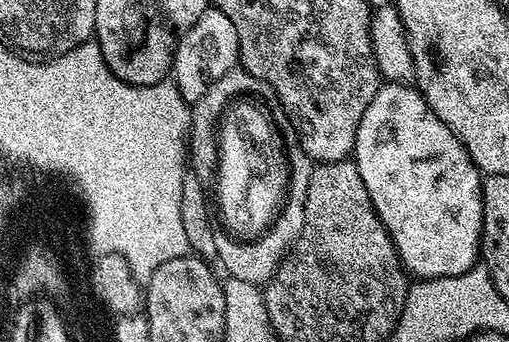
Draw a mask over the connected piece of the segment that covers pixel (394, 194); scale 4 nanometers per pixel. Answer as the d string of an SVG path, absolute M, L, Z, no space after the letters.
M390 82L379 87L371 104L367 104L367 112L363 112L363 120L359 120L352 157L367 188L367 196L371 196L371 204L397 249L401 265L414 279L455 276L478 265L483 224L483 175L455 132L451 132L426 104L416 85Z

